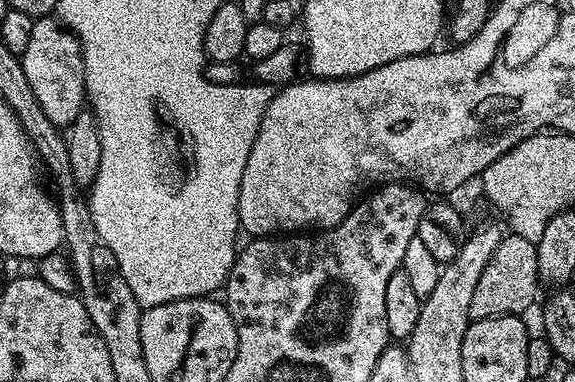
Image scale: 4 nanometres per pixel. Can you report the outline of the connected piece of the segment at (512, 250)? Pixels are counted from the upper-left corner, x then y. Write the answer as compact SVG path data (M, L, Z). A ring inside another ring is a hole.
M513 234L503 235L492 258L488 258L488 264L484 270L480 270L480 282L476 282L476 291L472 294L470 319L522 316L533 306L538 288L540 289L537 243Z

